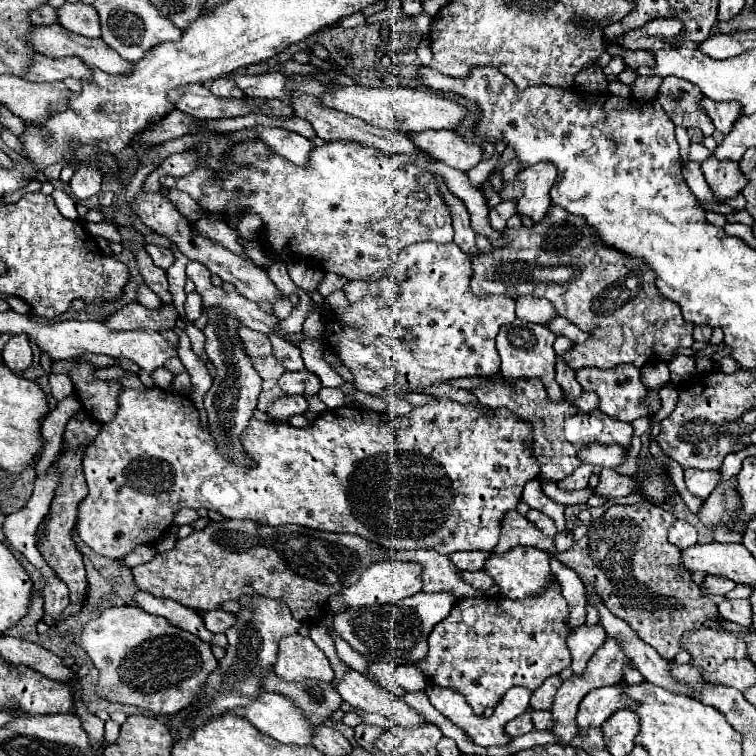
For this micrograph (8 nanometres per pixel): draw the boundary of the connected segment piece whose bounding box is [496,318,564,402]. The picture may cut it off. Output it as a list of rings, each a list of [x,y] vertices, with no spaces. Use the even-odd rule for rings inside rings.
[[[516,318],[510,324],[504,324],[496,336],[496,350],[502,358],[502,376],[504,382],[514,384],[516,380],[528,380],[528,378],[538,378],[546,392],[548,398],[552,402],[560,402],[562,400],[562,388],[558,386],[558,382],[554,380],[556,374],[556,352],[552,348],[556,336],[542,324],[530,324],[530,322],[522,322],[520,318]]]

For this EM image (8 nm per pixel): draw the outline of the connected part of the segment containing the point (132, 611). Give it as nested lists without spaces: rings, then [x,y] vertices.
[[[112,606],[104,610],[98,618],[84,624],[74,644],[80,646],[90,656],[90,660],[98,670],[96,694],[100,698],[138,706],[152,714],[176,714],[194,700],[198,700],[202,694],[202,686],[206,686],[208,676],[218,668],[218,662],[210,652],[210,644],[198,640],[194,634],[186,630],[174,628],[164,618],[146,614],[142,612],[142,608],[134,606]]]

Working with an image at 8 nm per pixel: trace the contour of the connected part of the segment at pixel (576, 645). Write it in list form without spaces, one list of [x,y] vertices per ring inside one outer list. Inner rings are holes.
[[[578,626],[570,638],[568,638],[568,648],[572,652],[572,672],[574,676],[582,676],[586,670],[588,660],[592,654],[606,642],[604,628],[598,626]]]

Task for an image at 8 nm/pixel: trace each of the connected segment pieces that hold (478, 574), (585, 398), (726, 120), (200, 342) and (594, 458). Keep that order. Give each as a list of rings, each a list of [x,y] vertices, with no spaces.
[[[476,570],[476,572],[460,572],[460,578],[466,580],[470,586],[474,586],[476,590],[488,590],[494,584],[490,580],[490,576],[486,576],[482,570]]]
[[[584,392],[580,398],[574,400],[574,404],[584,410],[584,412],[590,412],[590,410],[596,410],[598,408],[598,396],[594,396],[594,392]]]
[[[706,98],[706,100],[702,100],[702,108],[708,112],[714,126],[724,134],[728,134],[732,130],[734,122],[742,116],[738,102],[714,102],[714,100]]]
[[[182,317],[182,319],[186,322],[185,332],[190,338],[192,350],[194,350],[194,353],[197,356],[200,356],[200,359],[204,362],[204,365],[206,365],[208,359],[204,350],[205,336],[203,332],[196,328],[192,322],[189,322],[186,317]]]
[[[590,444],[586,448],[582,448],[580,452],[582,460],[594,466],[608,466],[608,468],[616,468],[620,464],[624,464],[624,456],[622,456],[622,448],[610,448],[610,446],[600,446],[600,444]]]

